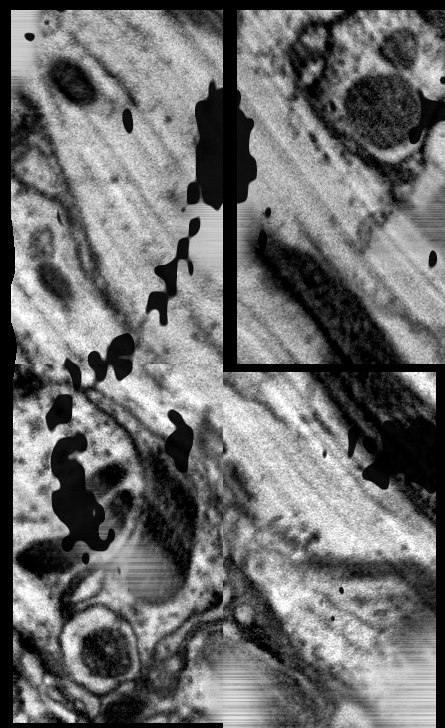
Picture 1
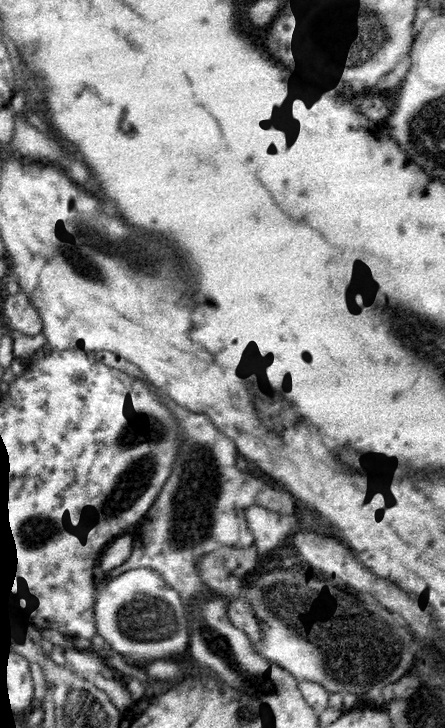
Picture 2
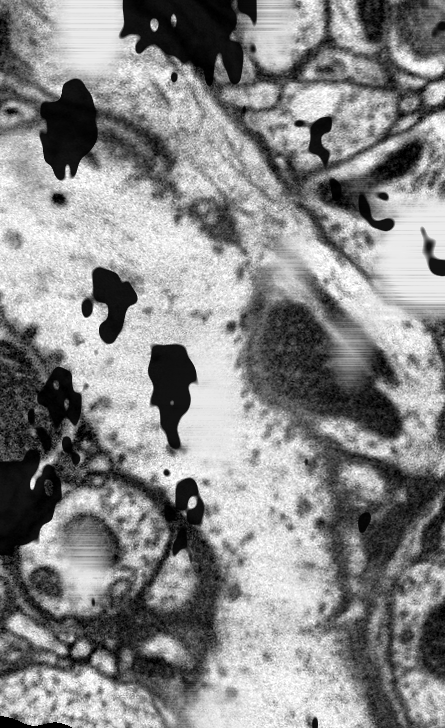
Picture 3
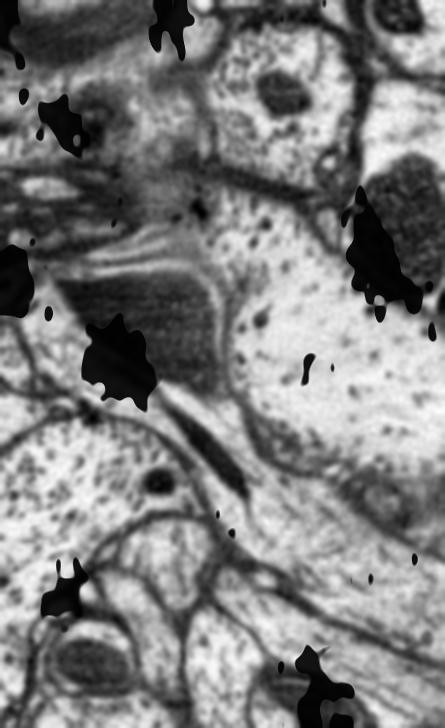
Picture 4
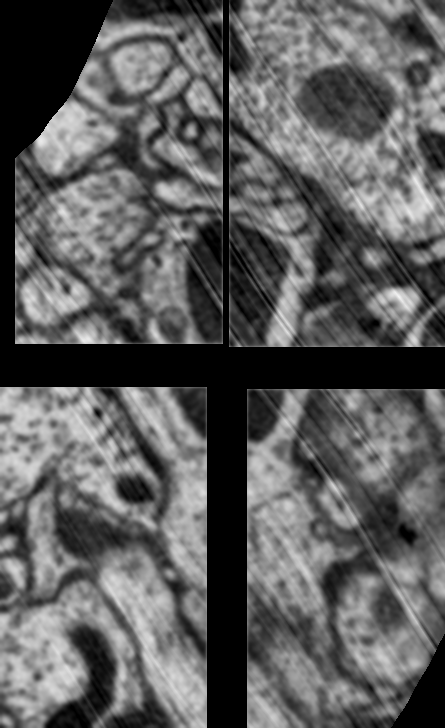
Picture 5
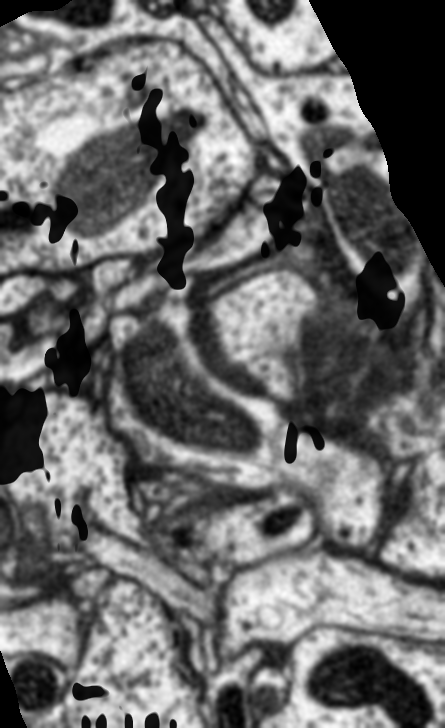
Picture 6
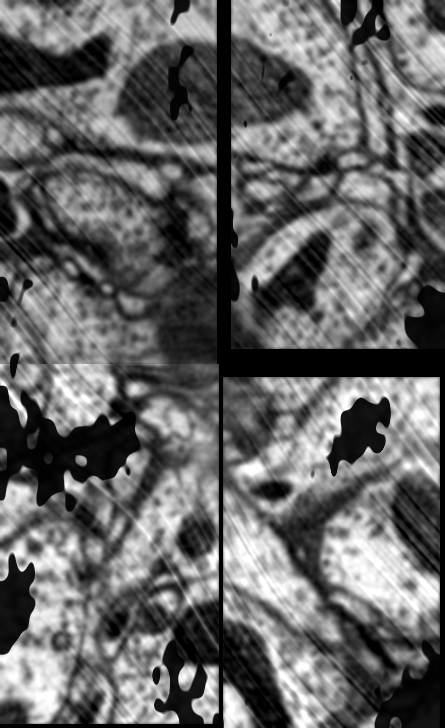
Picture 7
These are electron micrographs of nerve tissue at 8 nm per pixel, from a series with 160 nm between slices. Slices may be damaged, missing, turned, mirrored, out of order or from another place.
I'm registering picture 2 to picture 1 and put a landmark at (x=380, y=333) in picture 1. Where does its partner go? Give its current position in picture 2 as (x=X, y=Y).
(x=377, y=255)

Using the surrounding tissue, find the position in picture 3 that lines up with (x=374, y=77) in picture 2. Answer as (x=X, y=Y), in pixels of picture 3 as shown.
(x=67, y=493)

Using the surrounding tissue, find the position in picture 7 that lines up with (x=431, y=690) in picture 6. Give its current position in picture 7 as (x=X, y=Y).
(x=288, y=698)

